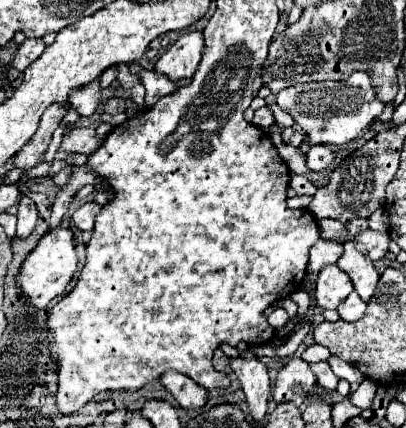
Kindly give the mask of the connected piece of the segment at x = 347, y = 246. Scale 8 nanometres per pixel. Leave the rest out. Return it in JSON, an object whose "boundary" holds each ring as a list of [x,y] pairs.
{"boundary":[[[354,241],[344,243],[344,253],[342,257],[336,261],[336,265],[346,271],[354,283],[354,289],[358,291],[358,295],[368,301],[370,295],[374,293],[376,281],[378,281],[378,271],[374,269],[372,261],[366,257],[366,249],[364,245],[358,245]]]}

